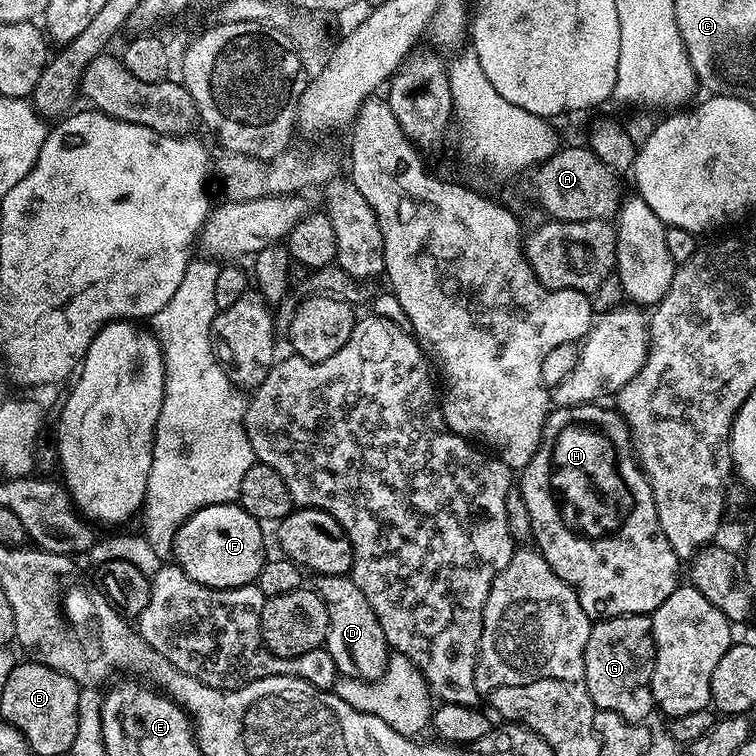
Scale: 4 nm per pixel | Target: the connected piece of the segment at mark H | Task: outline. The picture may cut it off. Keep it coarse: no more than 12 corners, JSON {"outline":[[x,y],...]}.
{"outline":[[600,418],[554,434],[548,462],[566,496],[598,534],[632,508],[616,434]]}

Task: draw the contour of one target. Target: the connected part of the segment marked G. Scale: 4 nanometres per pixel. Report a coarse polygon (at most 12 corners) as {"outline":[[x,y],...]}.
{"outline":[[651,615],[595,621],[586,686],[599,711],[654,712]]}

